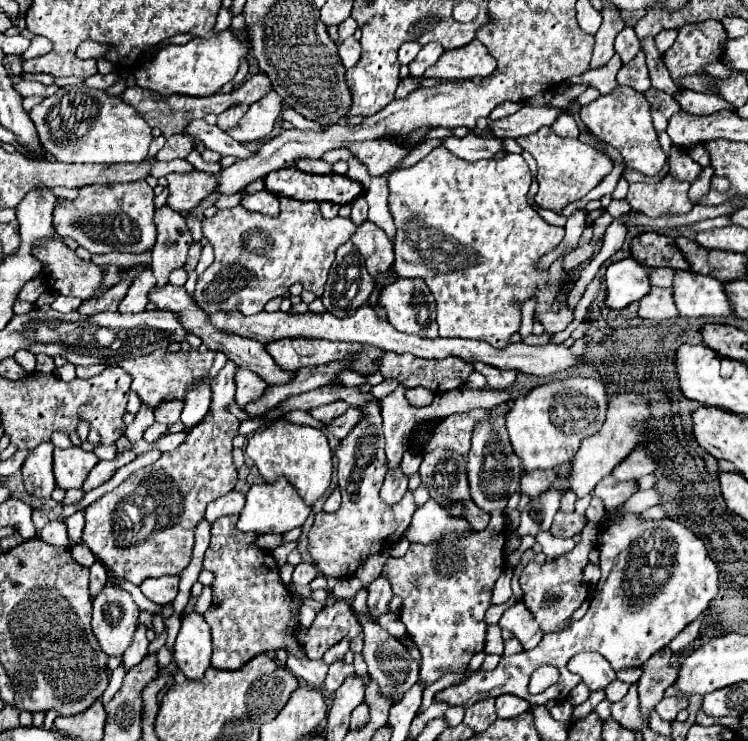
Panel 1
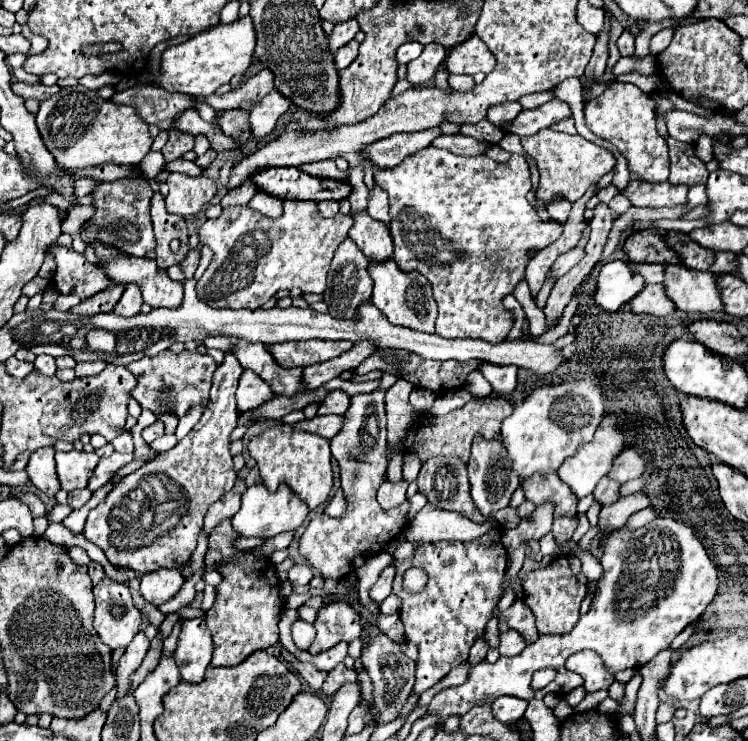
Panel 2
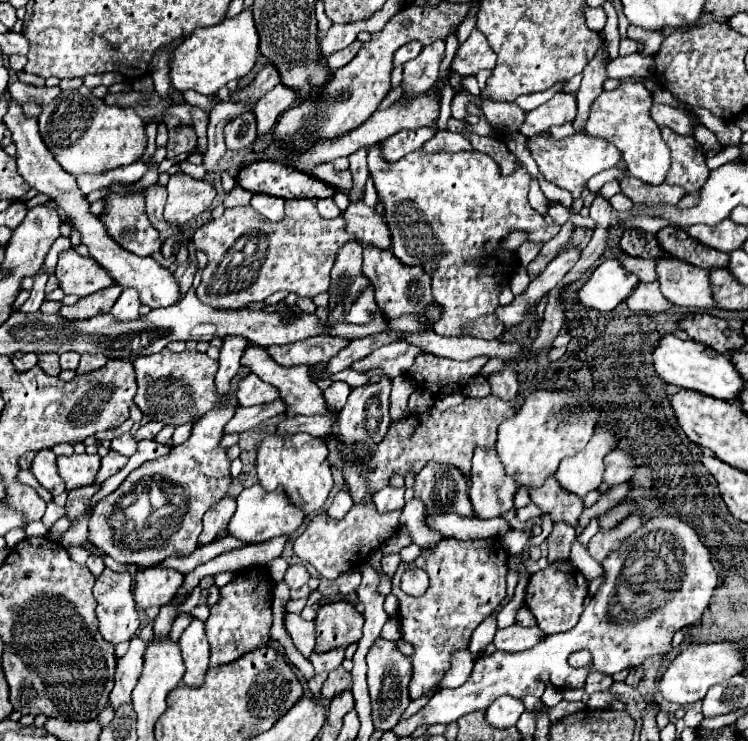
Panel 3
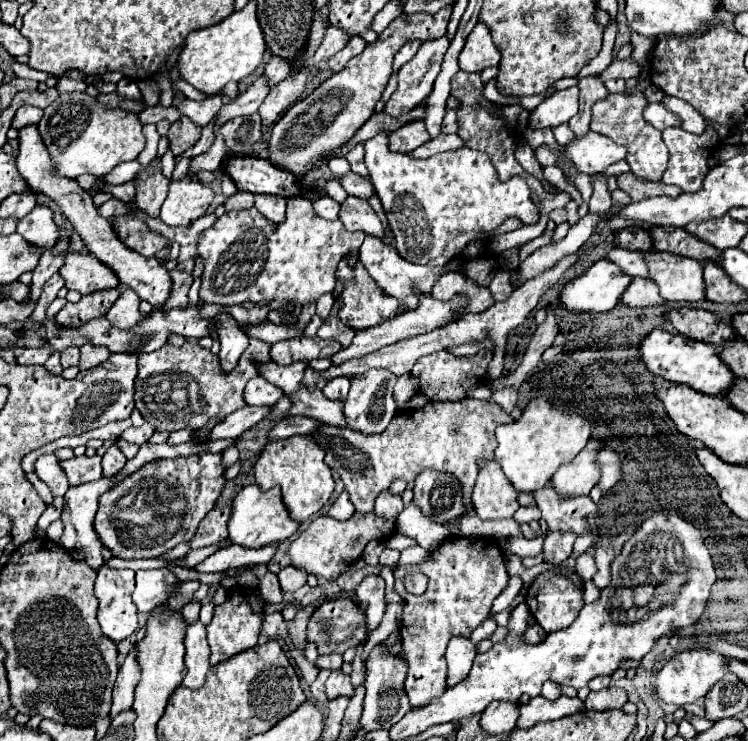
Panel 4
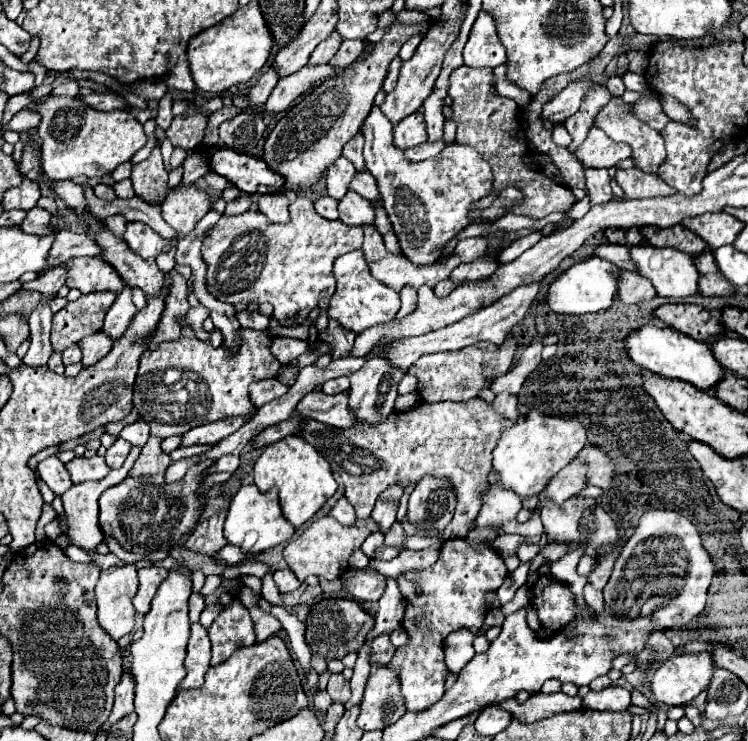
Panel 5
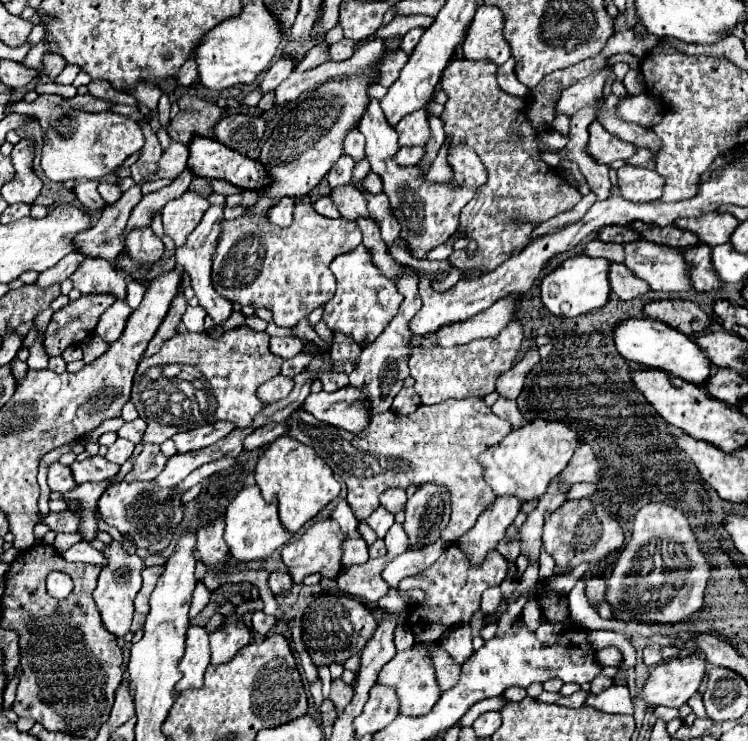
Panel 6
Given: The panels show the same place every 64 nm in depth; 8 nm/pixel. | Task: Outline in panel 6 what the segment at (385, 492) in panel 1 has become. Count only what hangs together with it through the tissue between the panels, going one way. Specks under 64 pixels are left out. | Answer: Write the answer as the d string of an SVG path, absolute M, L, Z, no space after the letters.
M380 506L372 516L368 516L368 526L376 532L378 538L384 538L392 524L394 524L394 516L384 506Z

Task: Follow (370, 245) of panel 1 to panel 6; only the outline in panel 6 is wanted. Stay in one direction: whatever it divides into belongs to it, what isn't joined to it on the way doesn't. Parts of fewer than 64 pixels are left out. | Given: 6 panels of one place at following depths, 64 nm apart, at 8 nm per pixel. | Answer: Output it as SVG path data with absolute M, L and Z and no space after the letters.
M352 182L350 184L342 184L338 188L332 188L330 198L340 208L340 214L344 218L348 218L348 220L356 220L360 216L368 216L366 200L360 194L360 190L356 186L352 186Z

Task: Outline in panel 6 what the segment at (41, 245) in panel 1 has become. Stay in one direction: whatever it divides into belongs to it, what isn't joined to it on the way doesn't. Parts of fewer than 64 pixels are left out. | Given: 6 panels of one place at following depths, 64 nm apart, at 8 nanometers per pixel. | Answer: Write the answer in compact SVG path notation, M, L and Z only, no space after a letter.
M88 258L70 278L82 294L112 294L126 300L126 276L104 258Z

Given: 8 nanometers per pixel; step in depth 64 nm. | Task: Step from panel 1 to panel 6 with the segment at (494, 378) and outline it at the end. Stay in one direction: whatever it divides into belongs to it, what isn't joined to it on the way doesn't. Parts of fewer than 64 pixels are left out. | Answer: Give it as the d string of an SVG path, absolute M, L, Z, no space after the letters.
M498 398L496 404L492 406L492 412L504 420L508 420L512 424L512 428L522 428L524 426L524 418L516 406L516 402L510 402L506 398Z

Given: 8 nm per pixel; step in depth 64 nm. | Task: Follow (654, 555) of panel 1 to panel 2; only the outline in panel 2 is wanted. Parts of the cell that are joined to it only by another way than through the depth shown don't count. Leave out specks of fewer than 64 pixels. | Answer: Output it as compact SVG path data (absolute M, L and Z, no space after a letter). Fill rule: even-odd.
M656 518L634 532L616 530L604 548L602 568L602 580L598 580L592 606L580 616L572 632L560 636L540 636L518 656L500 656L494 664L488 660L476 664L462 686L438 692L424 716L436 714L440 722L444 722L452 716L466 714L474 706L492 704L492 700L504 694L524 700L544 698L548 692L564 696L566 692L582 686L580 674L566 670L564 662L568 656L584 648L602 656L604 668L610 674L626 668L640 668L658 652L668 650L674 636L702 616L718 590L718 569L708 558L702 542L694 536L690 526L672 518ZM680 584L692 588L678 590L676 586ZM648 586L650 590L664 594L648 594ZM628 616L632 616L632 620ZM540 668L554 668L556 678L546 688L534 690L530 686L532 674Z

